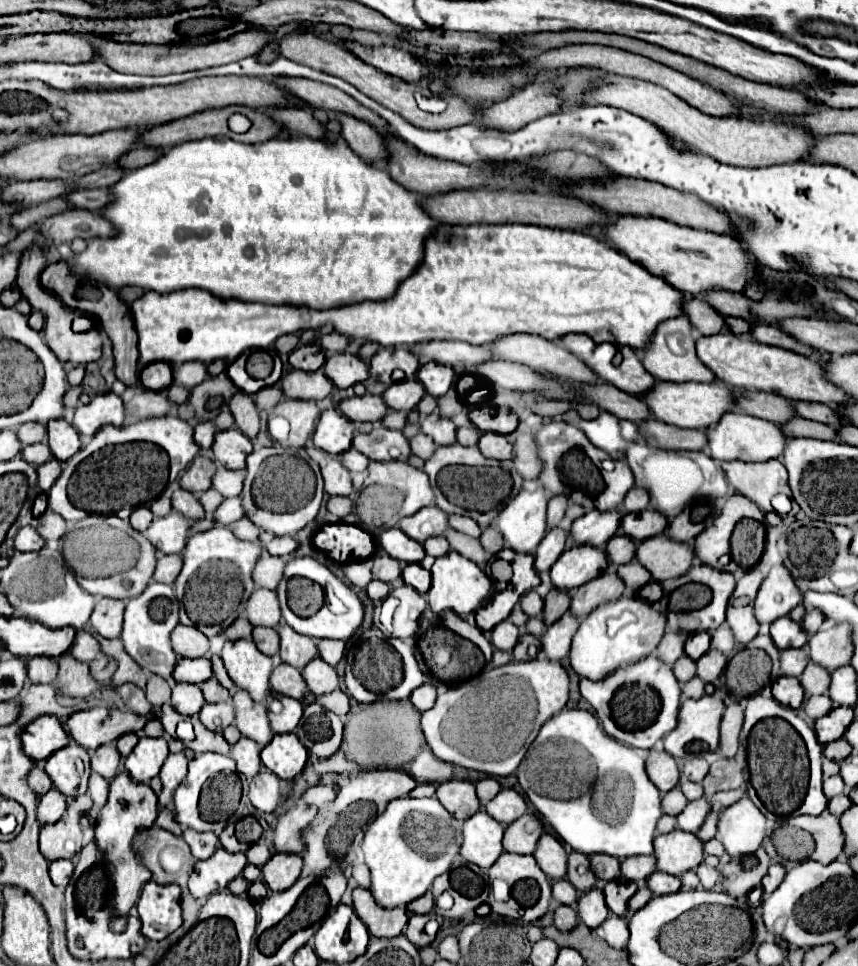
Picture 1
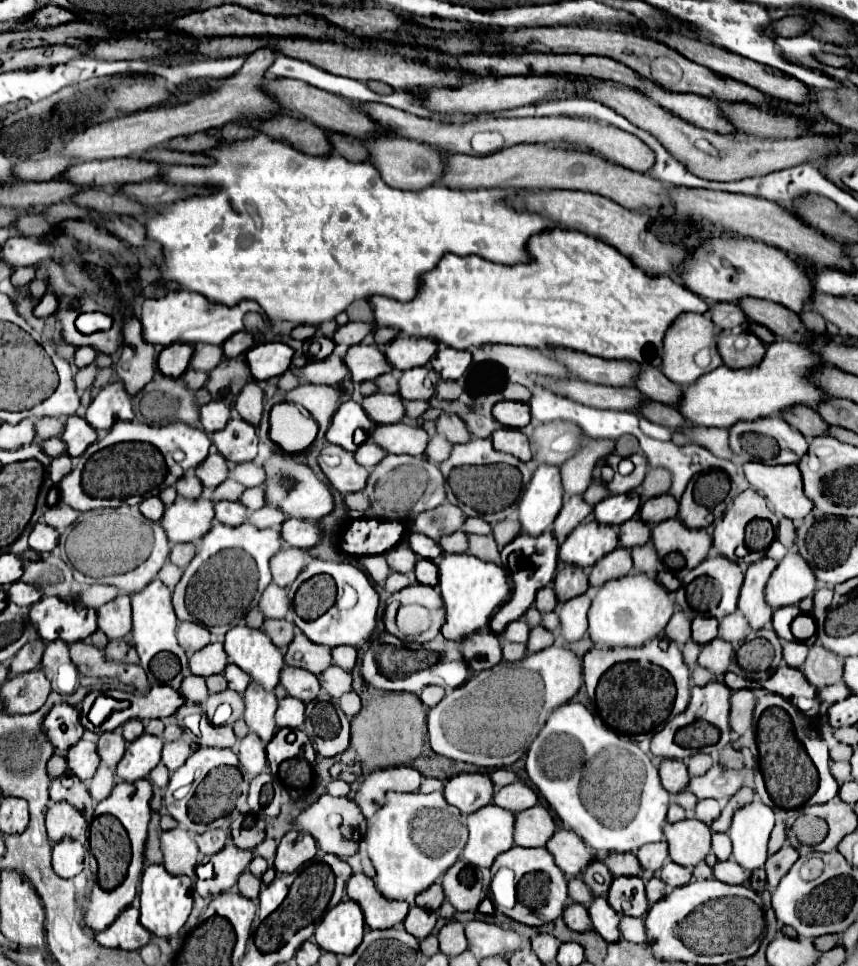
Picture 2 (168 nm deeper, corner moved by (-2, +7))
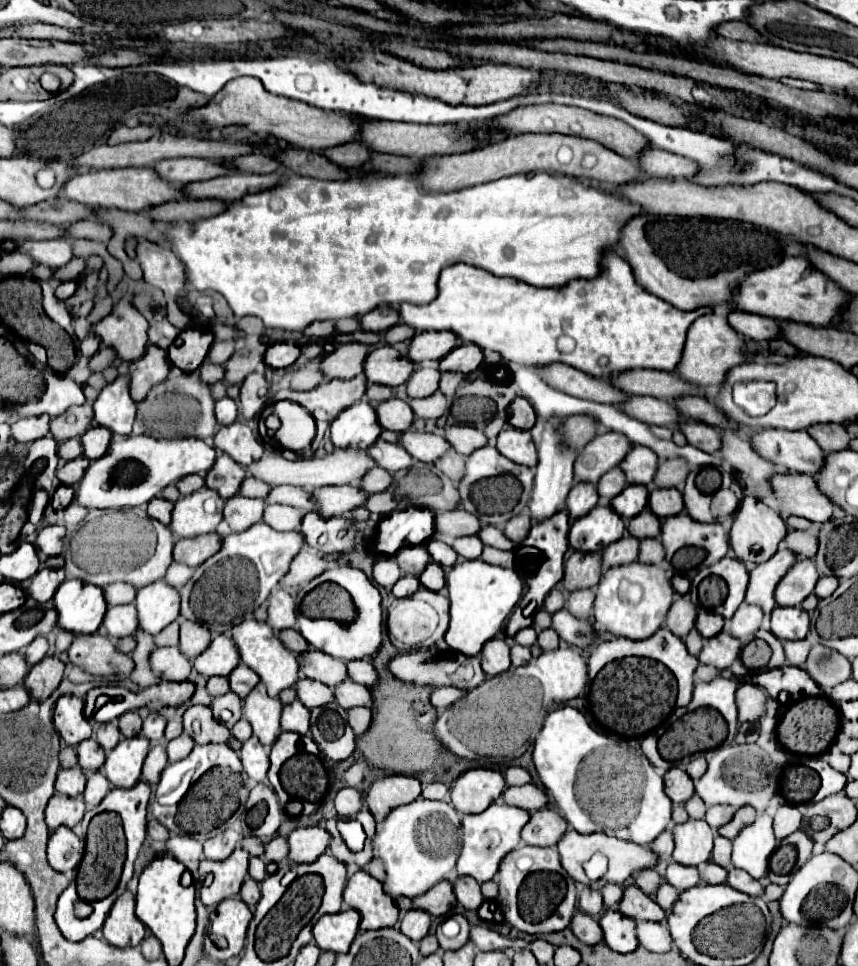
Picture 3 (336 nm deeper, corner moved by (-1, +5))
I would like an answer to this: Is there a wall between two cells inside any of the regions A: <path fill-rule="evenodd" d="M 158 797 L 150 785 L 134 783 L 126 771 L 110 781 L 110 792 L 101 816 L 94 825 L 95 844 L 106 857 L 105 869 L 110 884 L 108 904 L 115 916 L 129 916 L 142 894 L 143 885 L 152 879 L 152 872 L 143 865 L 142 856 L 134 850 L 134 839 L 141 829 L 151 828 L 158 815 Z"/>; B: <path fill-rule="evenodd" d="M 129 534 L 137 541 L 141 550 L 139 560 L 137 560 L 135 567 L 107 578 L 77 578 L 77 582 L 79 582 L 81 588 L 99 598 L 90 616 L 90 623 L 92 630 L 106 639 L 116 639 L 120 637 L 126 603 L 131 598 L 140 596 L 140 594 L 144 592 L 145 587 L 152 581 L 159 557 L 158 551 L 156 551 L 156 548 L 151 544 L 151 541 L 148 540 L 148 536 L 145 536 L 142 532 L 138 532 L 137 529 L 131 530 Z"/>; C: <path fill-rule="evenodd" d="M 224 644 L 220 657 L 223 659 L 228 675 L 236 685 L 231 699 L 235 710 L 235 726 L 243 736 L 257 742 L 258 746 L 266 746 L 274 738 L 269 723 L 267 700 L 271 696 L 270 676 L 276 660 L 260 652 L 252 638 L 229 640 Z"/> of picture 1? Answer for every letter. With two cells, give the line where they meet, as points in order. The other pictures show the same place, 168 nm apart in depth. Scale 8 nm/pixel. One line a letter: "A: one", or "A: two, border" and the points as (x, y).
A: one
B: two, border (99, 598), (101, 596), (115, 597), (126, 602)
C: two, border (236, 689), (244, 689), (257, 701), (266, 701)

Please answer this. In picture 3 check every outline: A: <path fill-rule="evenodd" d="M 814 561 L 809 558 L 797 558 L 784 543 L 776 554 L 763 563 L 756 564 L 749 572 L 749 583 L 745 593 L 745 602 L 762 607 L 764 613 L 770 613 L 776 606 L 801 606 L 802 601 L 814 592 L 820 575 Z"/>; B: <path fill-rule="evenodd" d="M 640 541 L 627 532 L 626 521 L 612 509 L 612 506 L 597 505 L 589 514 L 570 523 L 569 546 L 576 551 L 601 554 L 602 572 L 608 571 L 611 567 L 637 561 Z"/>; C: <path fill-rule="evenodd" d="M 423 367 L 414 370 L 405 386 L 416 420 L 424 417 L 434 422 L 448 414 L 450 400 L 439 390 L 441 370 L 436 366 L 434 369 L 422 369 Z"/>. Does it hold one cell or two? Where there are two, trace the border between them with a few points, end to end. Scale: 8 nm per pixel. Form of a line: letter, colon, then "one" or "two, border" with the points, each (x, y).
A: two, border (797, 558), (775, 586), (774, 599), (777, 605)
B: two, border (626, 531), (616, 541), (610, 542), (601, 553)
C: two, border (438, 390), (436, 389), (425, 397), (409, 399)

